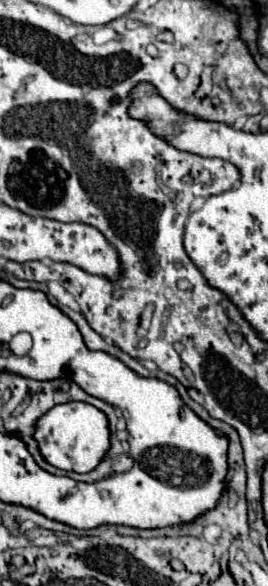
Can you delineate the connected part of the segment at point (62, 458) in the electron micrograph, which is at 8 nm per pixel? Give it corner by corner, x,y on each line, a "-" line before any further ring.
60,403
54,405
48,413
44,413
36,421
34,439
38,443
40,455
54,467
64,471
86,473
92,471
104,457
106,447
110,447
110,429
106,423
106,415
96,407
88,411
88,403

